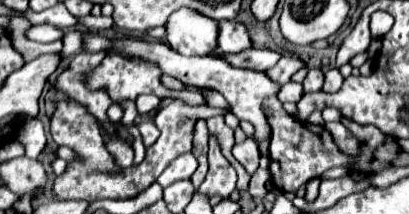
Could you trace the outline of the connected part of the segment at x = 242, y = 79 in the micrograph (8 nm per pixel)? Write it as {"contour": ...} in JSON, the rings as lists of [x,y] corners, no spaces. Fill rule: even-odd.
{"contour":[[[86,33],[84,35],[84,51],[90,53],[98,53],[102,49],[112,51],[118,49],[130,57],[142,57],[148,61],[158,63],[158,67],[166,73],[172,75],[176,79],[180,79],[186,85],[196,85],[196,87],[210,87],[218,93],[224,95],[224,99],[230,103],[232,113],[240,119],[240,121],[250,121],[254,125],[254,138],[258,145],[261,157],[268,156],[270,144],[270,127],[266,119],[262,117],[260,103],[264,97],[276,96],[278,93],[278,85],[274,83],[265,72],[252,71],[249,69],[234,69],[230,67],[224,59],[218,57],[184,57],[178,51],[174,51],[172,47],[166,47],[162,43],[146,43],[146,41],[132,41],[132,39],[118,39],[118,41],[110,41],[106,37],[102,37],[100,33]]]}

